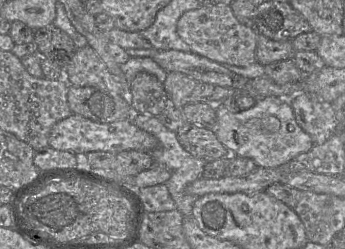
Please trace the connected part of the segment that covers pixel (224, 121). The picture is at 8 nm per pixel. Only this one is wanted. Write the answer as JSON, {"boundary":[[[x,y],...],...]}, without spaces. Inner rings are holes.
{"boundary":[[[265,97],[248,110],[234,113],[222,104],[216,107],[215,134],[231,156],[252,159],[257,167],[275,168],[309,152],[314,143],[296,123],[288,99]]]}

